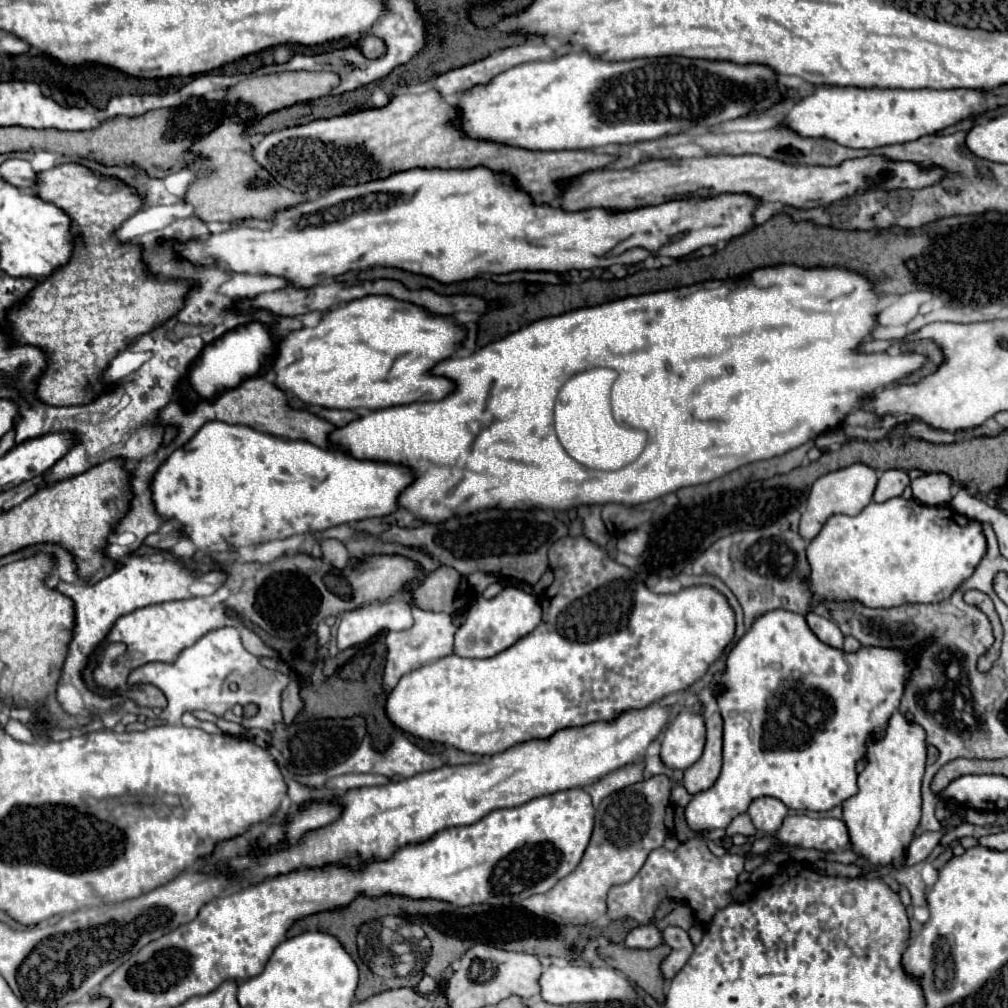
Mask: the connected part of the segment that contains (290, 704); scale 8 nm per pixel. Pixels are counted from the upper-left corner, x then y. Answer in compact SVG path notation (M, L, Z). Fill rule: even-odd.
M291 679L289 687L283 693L283 715L287 721L293 721L303 709L303 701L299 697L299 685L295 683L295 679Z

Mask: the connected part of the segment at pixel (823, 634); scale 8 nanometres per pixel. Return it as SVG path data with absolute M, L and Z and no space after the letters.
M809 613L807 615L807 625L817 635L819 641L823 641L823 643L827 643L835 649L843 647L843 633L839 631L839 627L833 621L829 621L825 617L819 617L815 613Z

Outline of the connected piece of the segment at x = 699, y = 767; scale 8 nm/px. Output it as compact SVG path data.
M719 713L705 717L707 743L701 759L685 771L683 787L695 795L709 789L721 771L721 739L723 739L723 719Z

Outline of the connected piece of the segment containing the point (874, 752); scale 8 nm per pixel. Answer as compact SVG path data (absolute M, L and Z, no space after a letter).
M899 711L893 713L881 741L869 743L867 767L859 773L859 791L843 803L843 821L853 851L869 865L903 867L907 847L921 819L921 779L925 773L925 733Z

